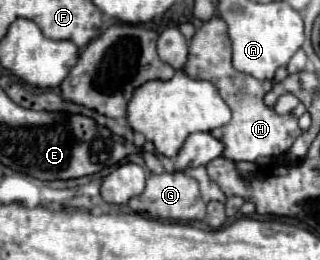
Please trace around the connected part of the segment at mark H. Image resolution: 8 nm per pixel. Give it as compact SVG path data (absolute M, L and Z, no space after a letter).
M213 17L203 23L203 27L189 41L189 59L185 63L185 71L195 75L197 79L211 81L225 103L231 109L231 121L217 131L211 131L213 137L221 139L225 151L223 157L231 161L255 161L259 157L277 157L285 153L293 141L301 135L297 119L293 115L277 115L271 107L263 103L265 93L273 87L271 81L259 81L247 73L239 73L231 65L231 43L227 25L223 19Z

